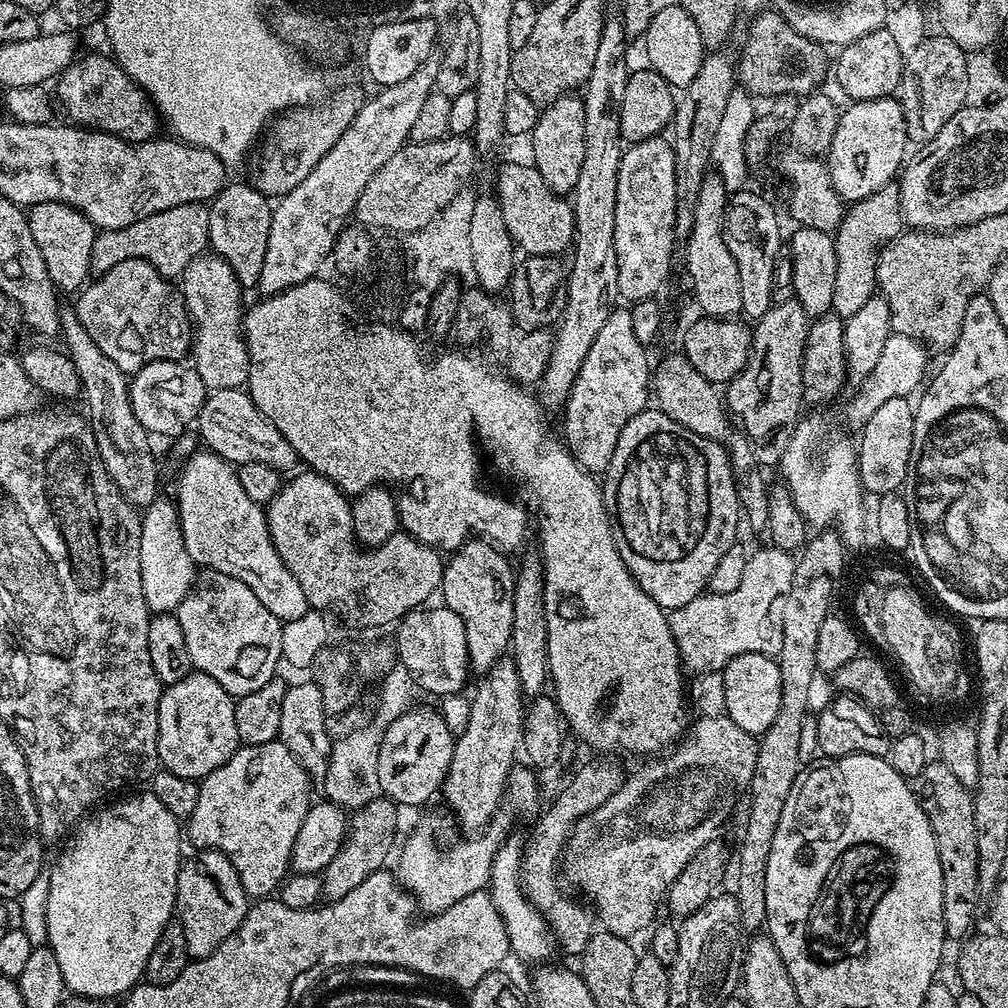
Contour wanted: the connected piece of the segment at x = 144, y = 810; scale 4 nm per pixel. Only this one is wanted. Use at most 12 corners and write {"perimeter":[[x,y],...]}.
{"perimeter":[[151,790],[85,815],[48,872],[65,989],[141,983],[182,824]]}

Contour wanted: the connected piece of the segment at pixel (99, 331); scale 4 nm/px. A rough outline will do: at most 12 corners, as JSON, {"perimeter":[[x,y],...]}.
{"perimeter":[[127,260],[75,297],[124,373],[191,353],[184,297]]}

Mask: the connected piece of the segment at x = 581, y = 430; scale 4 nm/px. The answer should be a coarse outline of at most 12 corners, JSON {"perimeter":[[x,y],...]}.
{"perimeter":[[613,308],[562,409],[562,439],[608,471],[650,404],[649,349]]}

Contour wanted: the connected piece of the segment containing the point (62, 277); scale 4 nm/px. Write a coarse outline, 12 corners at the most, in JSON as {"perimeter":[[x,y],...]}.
{"perimeter":[[42,202],[26,212],[56,290],[89,283],[98,229],[77,209]]}

